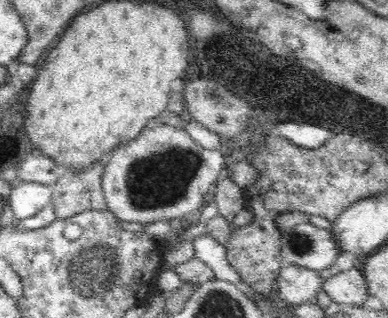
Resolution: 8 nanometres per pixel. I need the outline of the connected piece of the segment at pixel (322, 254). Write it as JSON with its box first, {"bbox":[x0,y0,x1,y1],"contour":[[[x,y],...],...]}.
{"bbox":[279,221,340,272],"contour":[[[309,221],[282,232],[279,248],[283,264],[317,272],[330,267],[340,255],[331,228],[318,228]]]}

